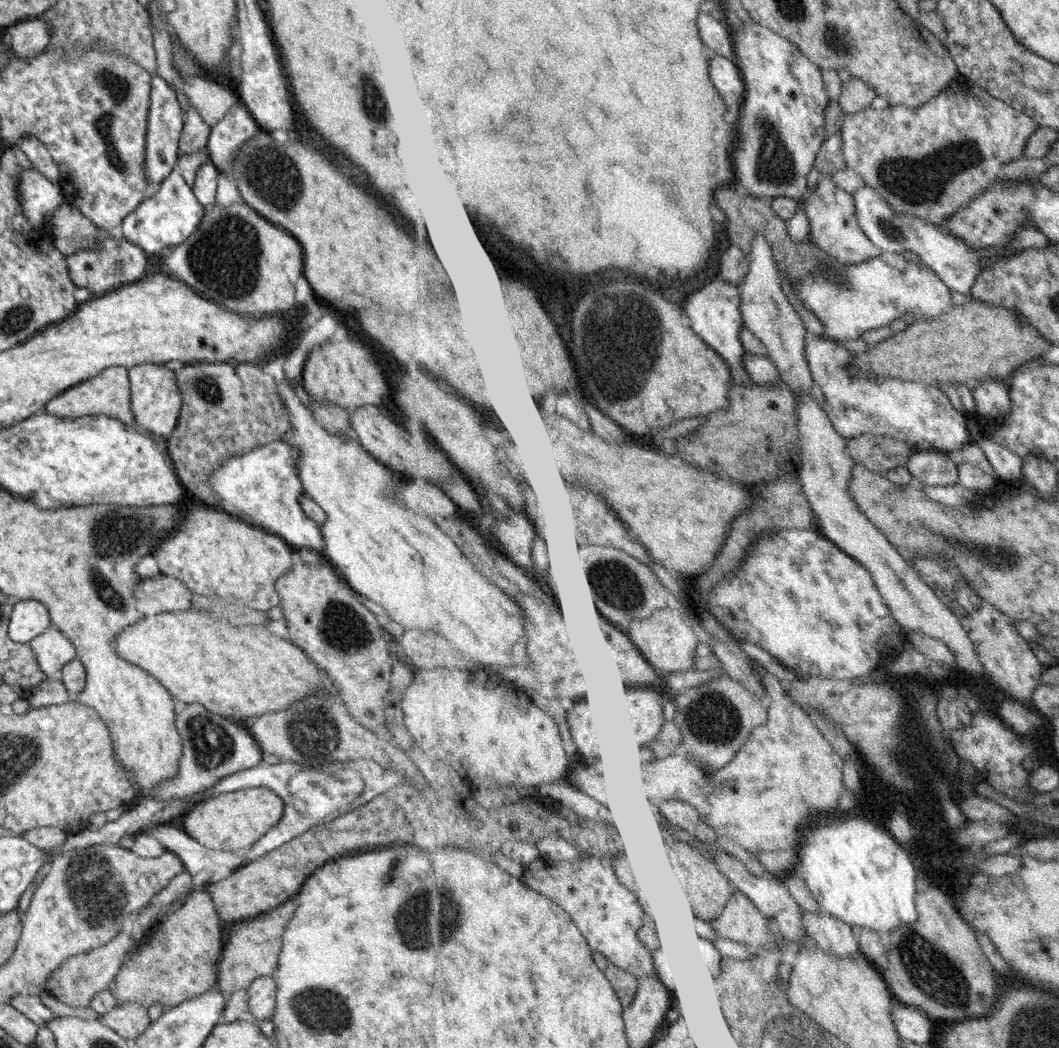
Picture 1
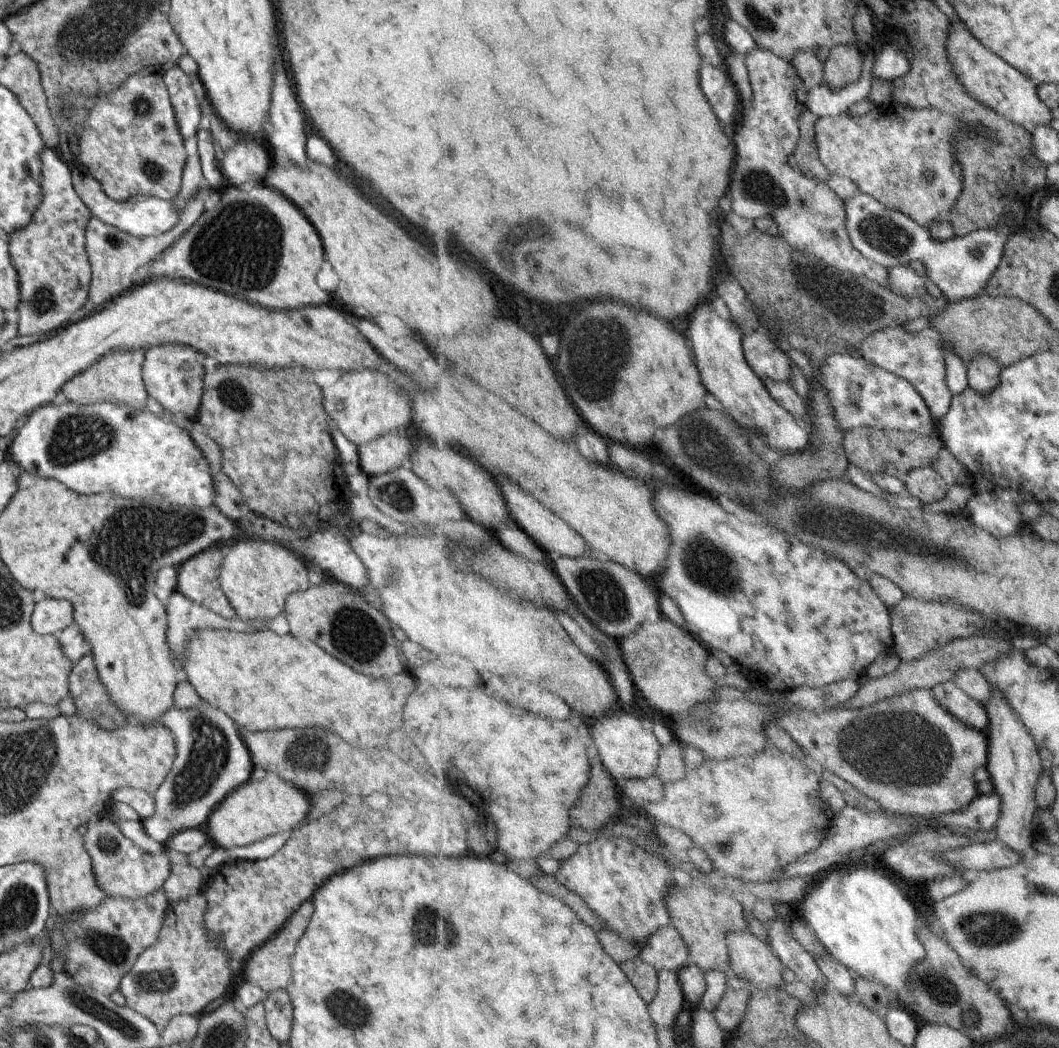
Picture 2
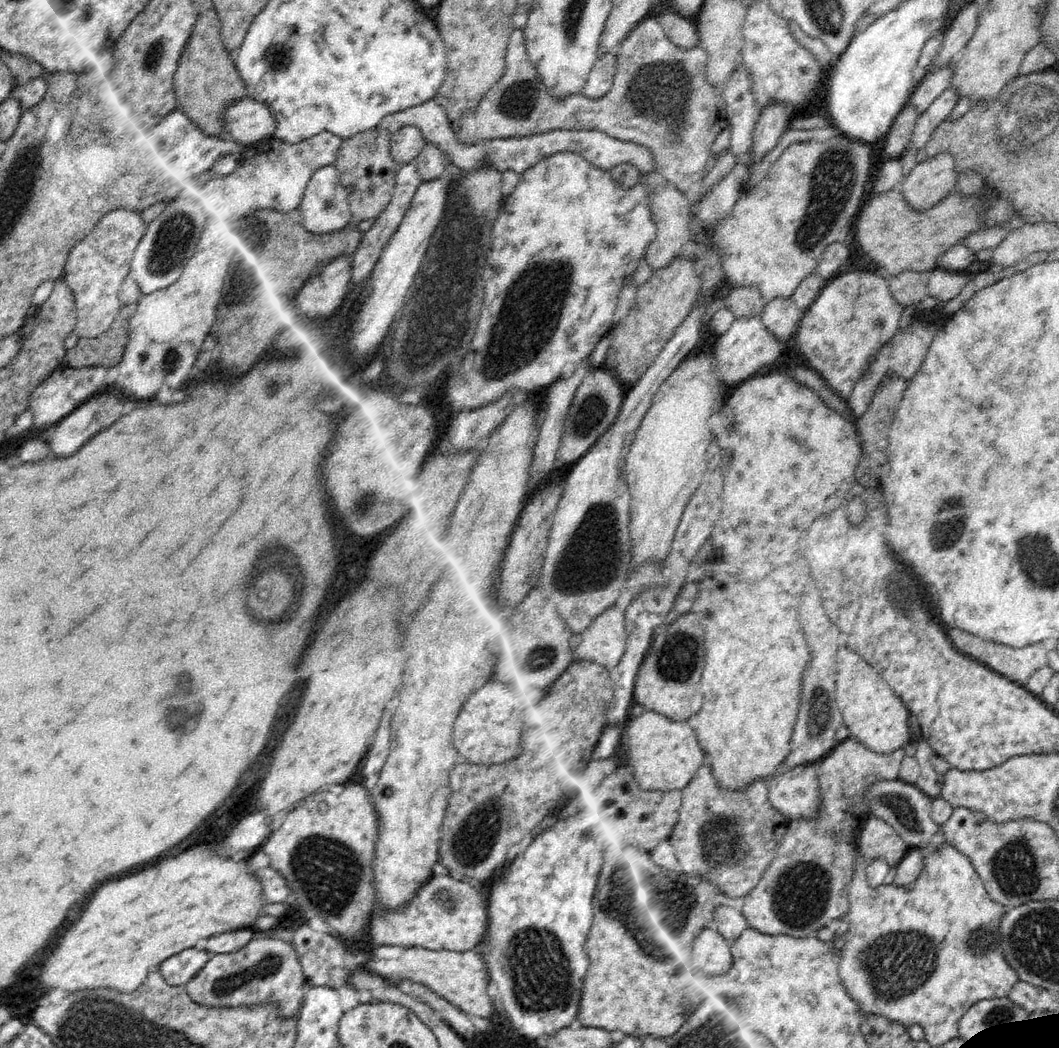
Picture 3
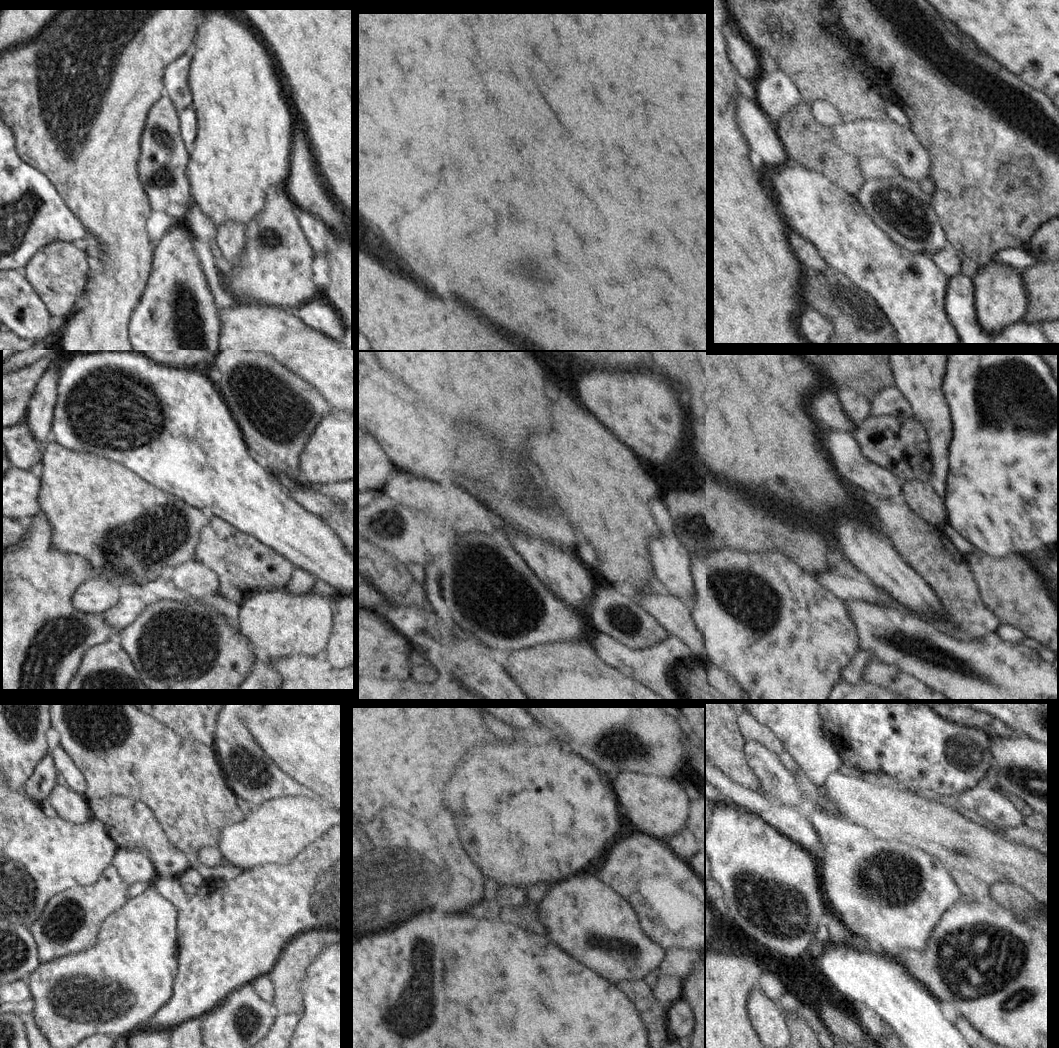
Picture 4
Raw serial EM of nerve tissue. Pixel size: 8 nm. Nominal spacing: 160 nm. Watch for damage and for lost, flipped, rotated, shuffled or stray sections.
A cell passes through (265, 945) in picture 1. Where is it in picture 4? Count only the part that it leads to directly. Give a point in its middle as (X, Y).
(288, 973)

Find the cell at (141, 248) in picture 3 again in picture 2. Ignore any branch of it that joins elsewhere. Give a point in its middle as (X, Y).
(962, 268)

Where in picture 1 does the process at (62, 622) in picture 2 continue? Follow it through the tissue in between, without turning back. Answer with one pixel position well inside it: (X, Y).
(28, 619)

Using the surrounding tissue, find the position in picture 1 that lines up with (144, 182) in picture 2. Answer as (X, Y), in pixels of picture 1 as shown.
(126, 188)

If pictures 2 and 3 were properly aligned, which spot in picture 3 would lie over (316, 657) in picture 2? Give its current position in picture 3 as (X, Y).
(702, 697)

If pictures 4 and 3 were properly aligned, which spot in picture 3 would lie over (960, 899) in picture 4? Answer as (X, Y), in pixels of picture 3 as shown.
(789, 5)

